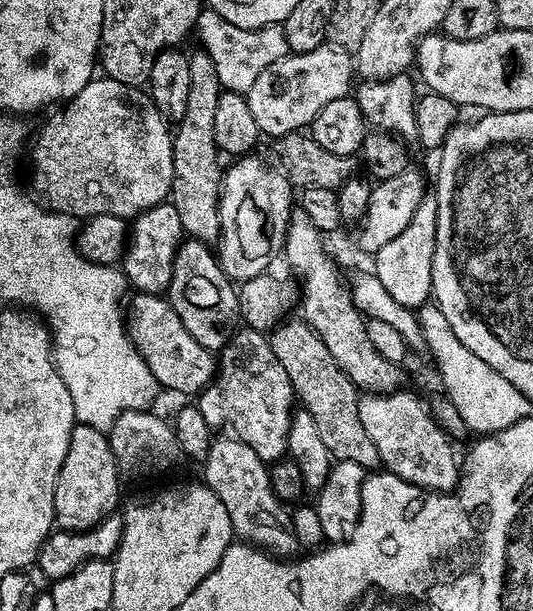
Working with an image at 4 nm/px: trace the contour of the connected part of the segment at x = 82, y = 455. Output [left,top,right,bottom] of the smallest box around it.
[54,423,115,531]

